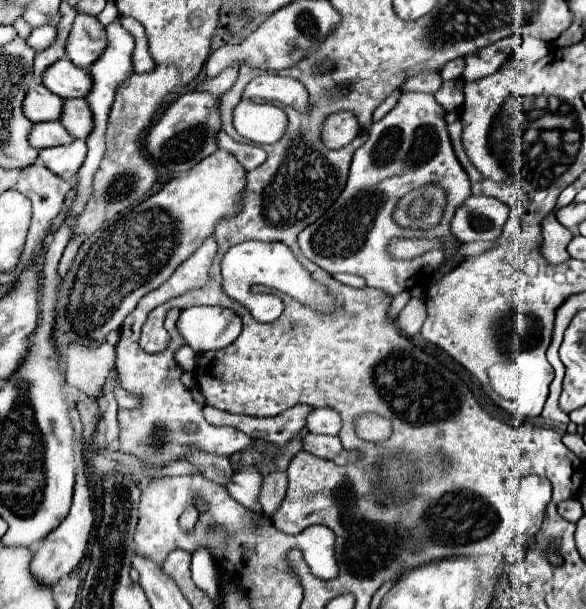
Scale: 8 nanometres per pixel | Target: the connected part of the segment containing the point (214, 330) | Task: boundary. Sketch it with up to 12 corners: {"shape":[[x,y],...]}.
{"shape":[[232,309],[180,311],[178,331],[194,351],[218,351],[240,335]]}

